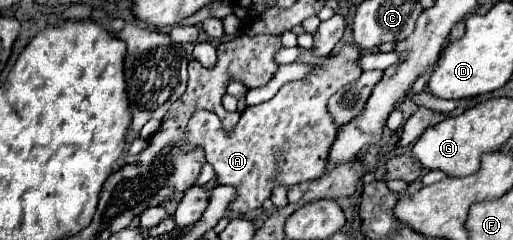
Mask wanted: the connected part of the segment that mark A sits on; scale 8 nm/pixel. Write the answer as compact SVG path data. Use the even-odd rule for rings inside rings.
M343 47L339 55L317 65L315 75L285 83L271 101L247 107L231 135L225 135L215 113L197 111L191 117L187 137L183 141L185 149L201 145L207 155L207 163L211 163L217 173L217 181L239 189L237 201L231 203L233 211L247 213L261 207L275 185L291 187L301 181L319 179L325 173L327 151L337 133L337 125L331 113L327 113L327 101L333 93L337 93L337 89L361 75L361 69L355 65L357 59L359 51L355 47Z

